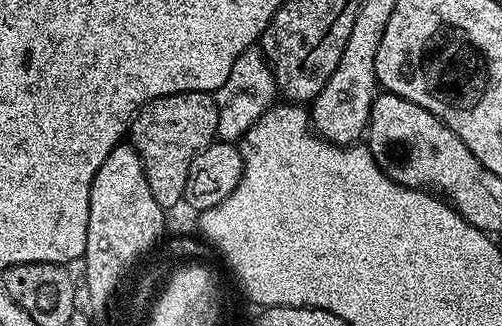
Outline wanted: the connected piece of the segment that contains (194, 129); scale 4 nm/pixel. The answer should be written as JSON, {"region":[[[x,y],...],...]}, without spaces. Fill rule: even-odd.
{"region":[[[181,92],[149,100],[134,116],[128,133],[128,143],[140,154],[152,198],[163,210],[183,203],[184,182],[188,182],[188,166],[218,136],[218,104],[209,92]]]}

